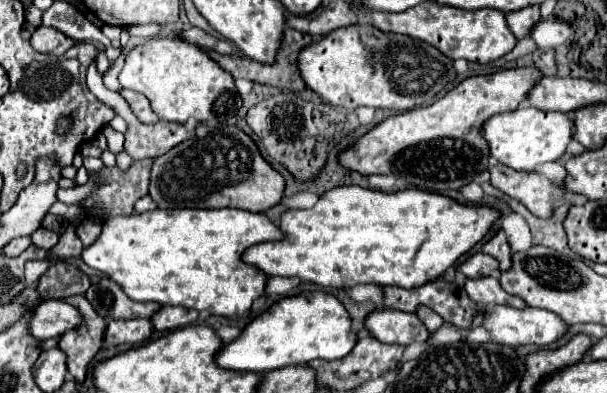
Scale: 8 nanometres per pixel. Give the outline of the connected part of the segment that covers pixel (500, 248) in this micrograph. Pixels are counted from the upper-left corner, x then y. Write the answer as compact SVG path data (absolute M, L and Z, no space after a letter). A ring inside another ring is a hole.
M499 230L485 246L483 252L493 256L499 262L499 270L505 272L505 268L511 268L511 248L507 244L507 238L503 234L503 230Z

